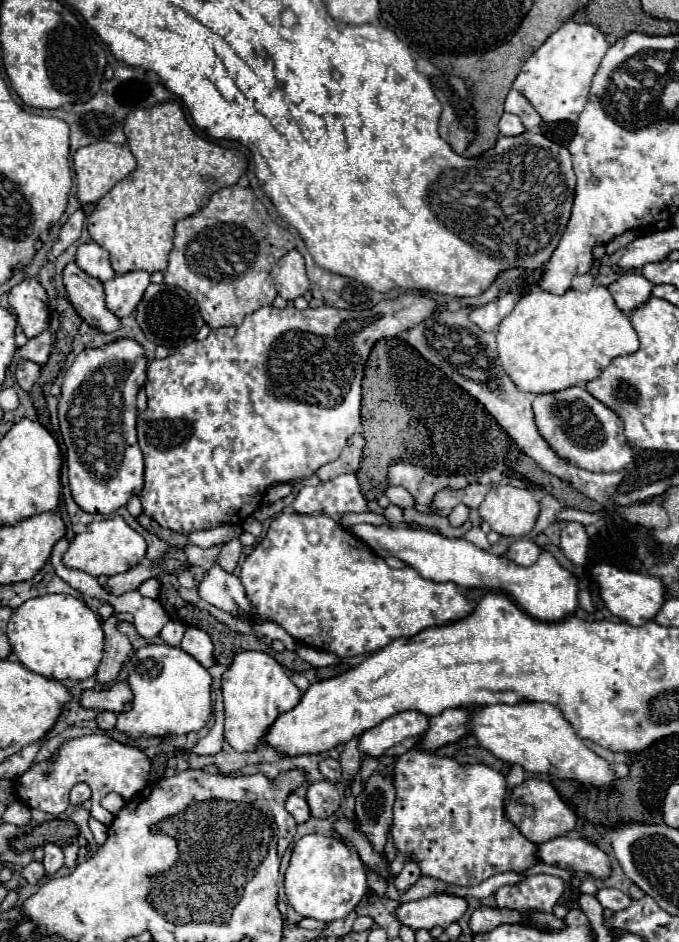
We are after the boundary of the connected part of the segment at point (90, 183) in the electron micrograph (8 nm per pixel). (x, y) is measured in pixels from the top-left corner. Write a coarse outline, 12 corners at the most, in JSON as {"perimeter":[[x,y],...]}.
{"perimeter":[[95,142],[73,156],[77,198],[99,202],[137,168],[129,146]]}

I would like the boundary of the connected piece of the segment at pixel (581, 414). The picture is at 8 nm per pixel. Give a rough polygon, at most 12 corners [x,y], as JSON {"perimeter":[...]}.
{"perimeter":[[585,386],[539,394],[533,412],[559,456],[619,472],[637,450]]}

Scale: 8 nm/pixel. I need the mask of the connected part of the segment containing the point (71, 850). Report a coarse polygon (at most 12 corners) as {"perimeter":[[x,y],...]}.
{"perimeter":[[77,838],[63,848],[65,866],[75,868],[79,844]]}

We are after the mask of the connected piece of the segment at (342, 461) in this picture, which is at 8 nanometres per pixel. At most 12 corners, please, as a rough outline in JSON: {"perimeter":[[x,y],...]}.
{"perimeter":[[353,434],[337,460],[321,466],[317,476],[331,480],[359,470],[365,438]]}

